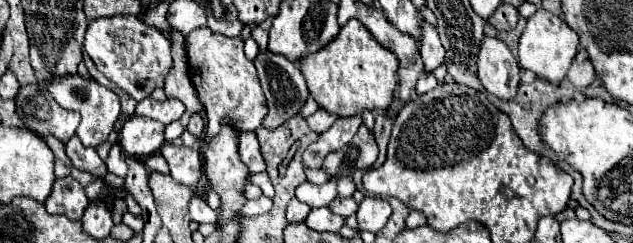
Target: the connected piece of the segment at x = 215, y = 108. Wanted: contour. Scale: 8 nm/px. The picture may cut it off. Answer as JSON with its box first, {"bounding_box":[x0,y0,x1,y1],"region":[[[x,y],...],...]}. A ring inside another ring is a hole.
{"bounding_box":[185,27,265,139],"region":[[[201,27],[195,35],[185,37],[187,61],[189,61],[189,77],[197,89],[197,95],[207,113],[207,137],[213,139],[219,131],[221,117],[229,115],[237,121],[243,121],[243,129],[257,129],[265,115],[265,103],[261,103],[261,85],[255,71],[253,61],[249,61],[243,53],[243,39],[229,39],[221,33],[211,31],[209,27]]]}

